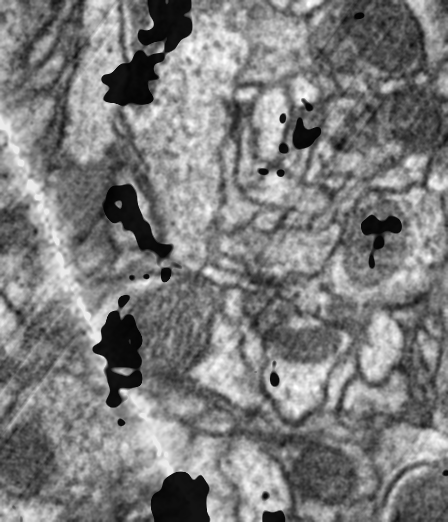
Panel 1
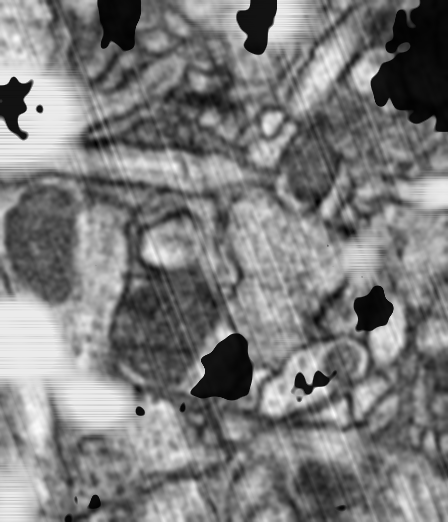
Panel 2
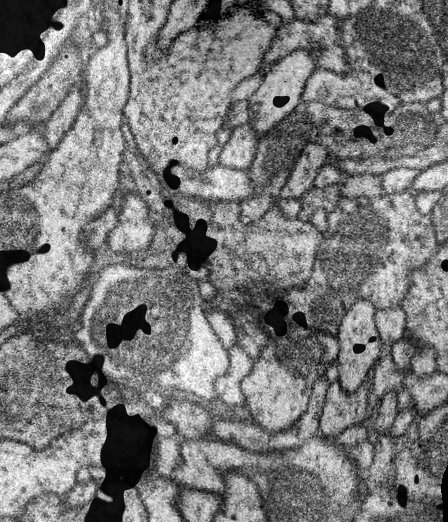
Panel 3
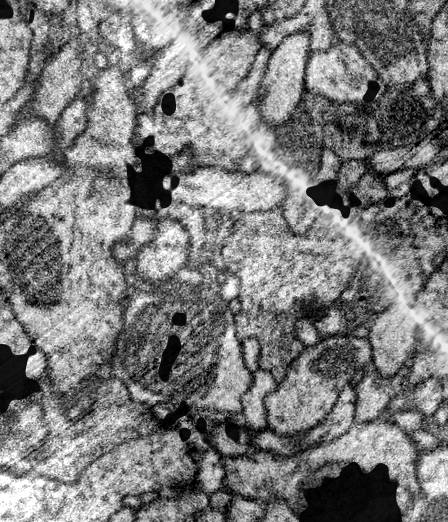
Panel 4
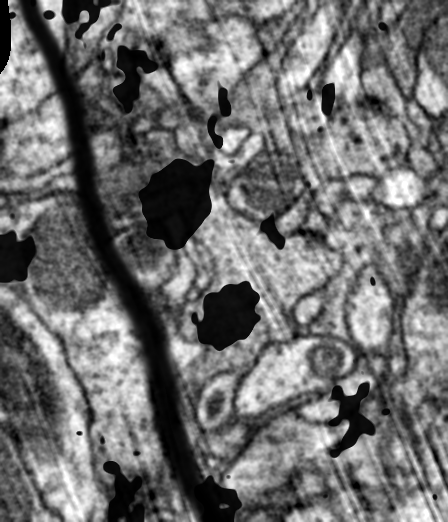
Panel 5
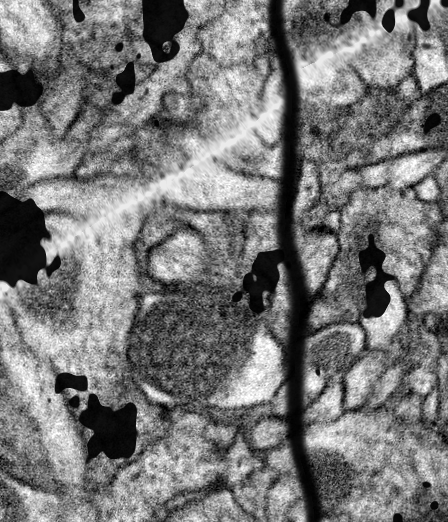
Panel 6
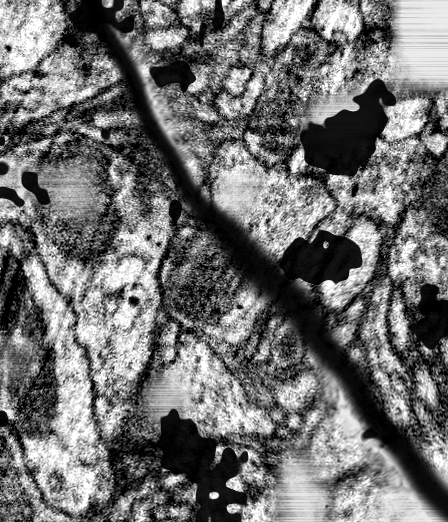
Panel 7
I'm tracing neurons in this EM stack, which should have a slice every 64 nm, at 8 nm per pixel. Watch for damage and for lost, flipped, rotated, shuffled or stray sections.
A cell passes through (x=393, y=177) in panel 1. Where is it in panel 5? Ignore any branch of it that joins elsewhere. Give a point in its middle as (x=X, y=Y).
(x=323, y=200)

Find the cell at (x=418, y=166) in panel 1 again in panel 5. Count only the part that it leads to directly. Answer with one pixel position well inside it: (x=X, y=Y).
(x=359, y=189)

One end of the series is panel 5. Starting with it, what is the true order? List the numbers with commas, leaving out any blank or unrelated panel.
5, 7, 2, 6, 4, 3, 1

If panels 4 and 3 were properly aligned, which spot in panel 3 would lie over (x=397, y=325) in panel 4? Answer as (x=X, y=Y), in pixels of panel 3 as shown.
(x=362, y=324)

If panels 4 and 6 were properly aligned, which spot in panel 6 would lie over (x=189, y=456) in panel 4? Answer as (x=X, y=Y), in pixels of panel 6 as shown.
(x=211, y=457)

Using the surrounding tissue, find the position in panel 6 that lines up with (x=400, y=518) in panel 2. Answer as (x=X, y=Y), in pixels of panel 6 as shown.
(x=398, y=496)

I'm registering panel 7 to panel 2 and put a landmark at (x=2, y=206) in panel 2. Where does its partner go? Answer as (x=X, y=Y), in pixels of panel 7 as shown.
(x=20, y=162)

